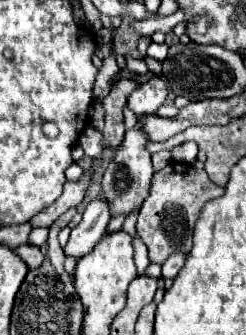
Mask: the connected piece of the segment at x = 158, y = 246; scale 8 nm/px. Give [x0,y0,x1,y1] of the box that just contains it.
[138,162,224,264]

